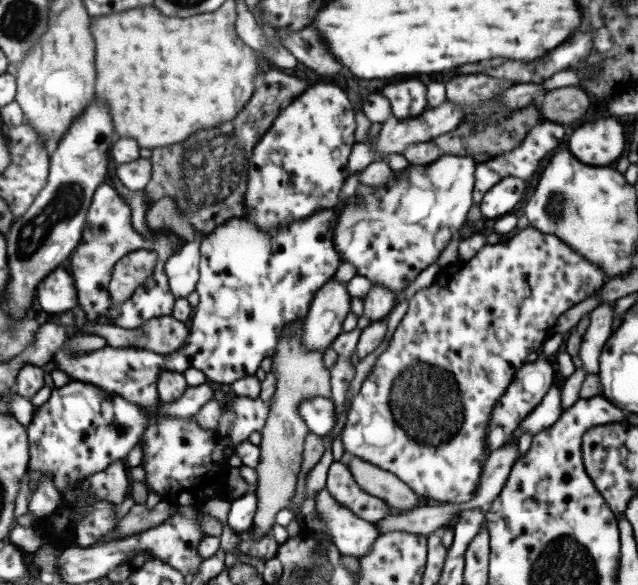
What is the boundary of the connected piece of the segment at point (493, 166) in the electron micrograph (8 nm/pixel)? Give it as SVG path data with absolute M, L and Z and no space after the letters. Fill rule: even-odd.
M541 119L536 125L532 126L532 129L528 130L524 140L520 142L520 146L516 146L516 149L512 149L512 152L494 156L477 163L474 171L471 205L479 206L484 193L506 177L526 180L532 176L538 169L538 165L542 163L542 159L552 155L554 149L560 147L560 141L564 139L564 128L565 126L562 124L555 124L554 122Z

